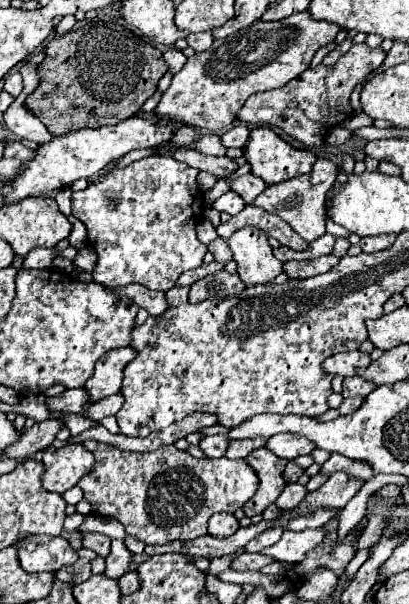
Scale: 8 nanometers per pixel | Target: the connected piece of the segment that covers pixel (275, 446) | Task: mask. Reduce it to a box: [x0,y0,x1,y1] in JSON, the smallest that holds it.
[266,434,316,460]

